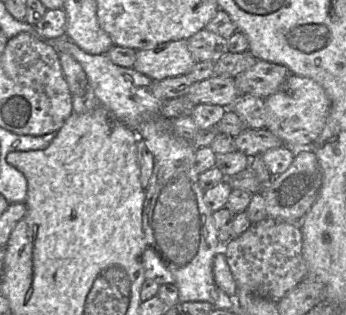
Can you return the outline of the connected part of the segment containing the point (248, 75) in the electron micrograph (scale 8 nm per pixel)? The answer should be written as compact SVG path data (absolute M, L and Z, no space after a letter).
M257 60L247 70L234 77L239 96L253 94L266 98L275 93L291 75L284 65Z

